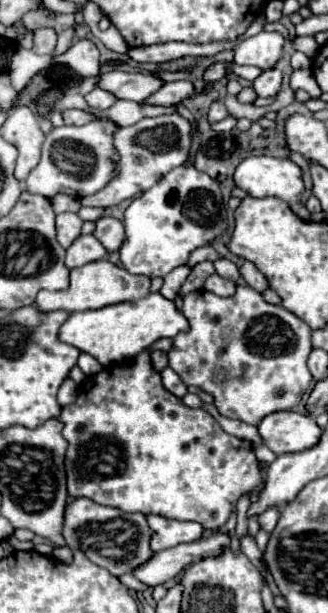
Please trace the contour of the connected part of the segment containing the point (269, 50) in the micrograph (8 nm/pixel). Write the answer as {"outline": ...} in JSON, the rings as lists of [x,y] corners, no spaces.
{"outline":[[[261,31],[235,47],[235,63],[271,69],[281,59],[281,51],[283,35],[277,31]]]}

